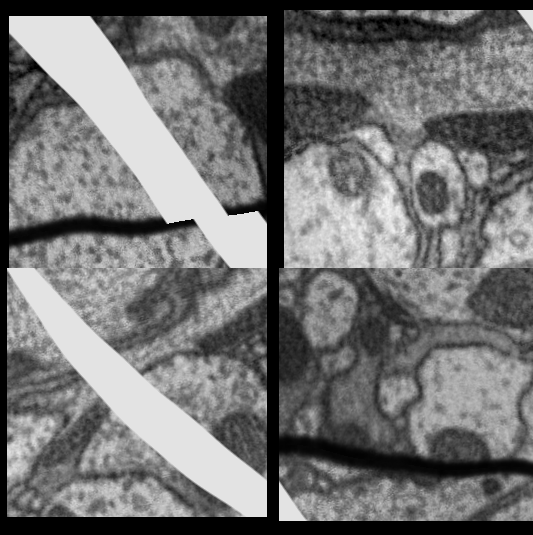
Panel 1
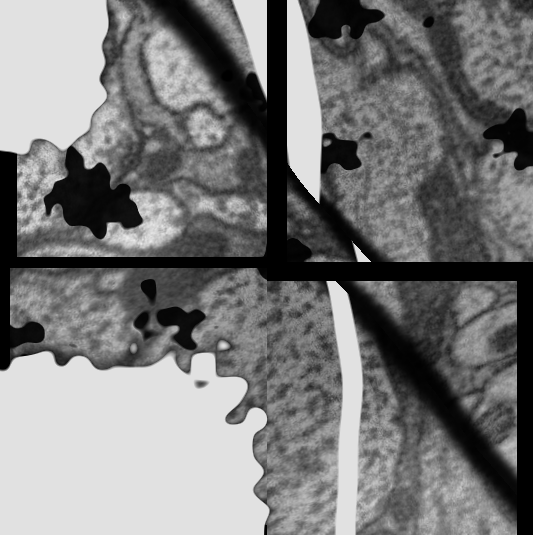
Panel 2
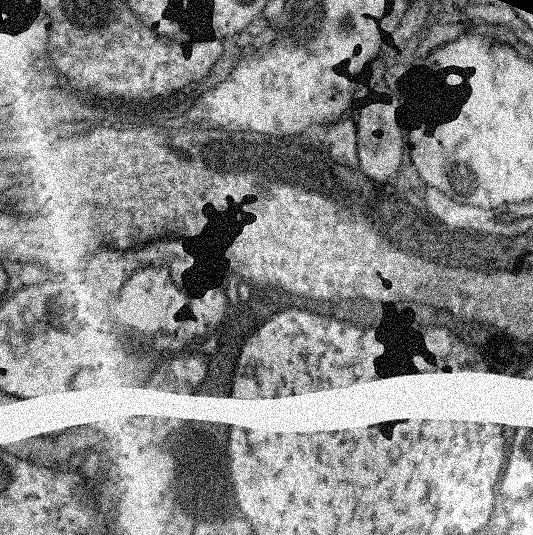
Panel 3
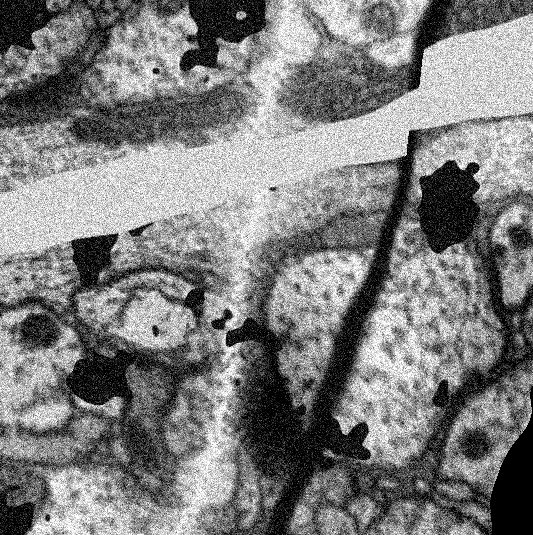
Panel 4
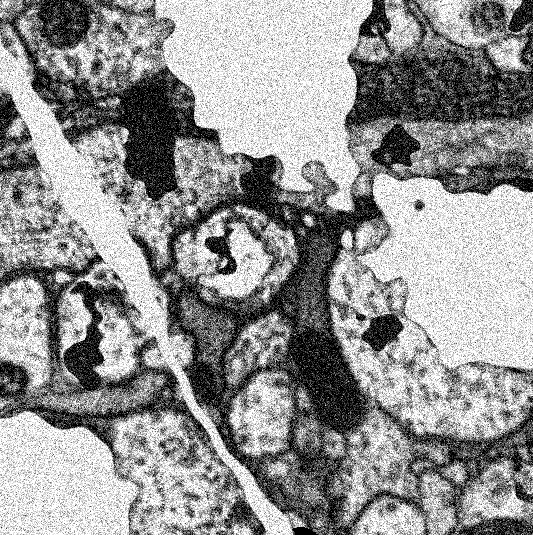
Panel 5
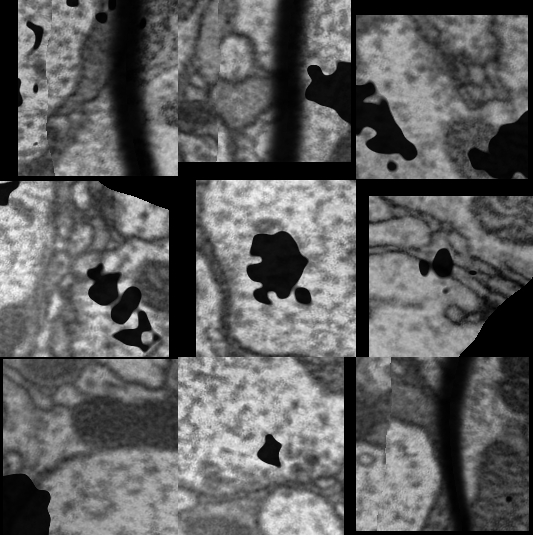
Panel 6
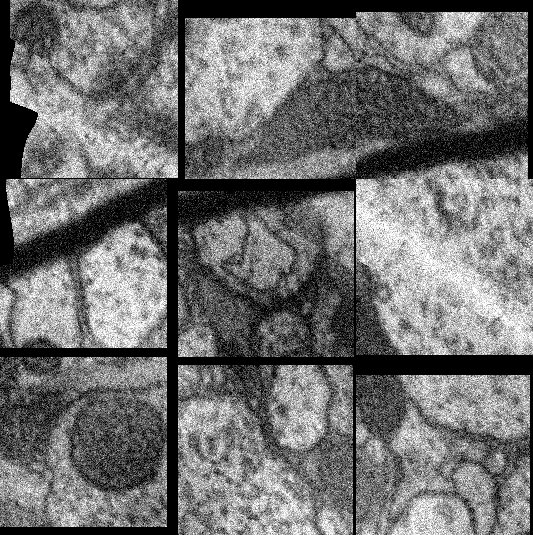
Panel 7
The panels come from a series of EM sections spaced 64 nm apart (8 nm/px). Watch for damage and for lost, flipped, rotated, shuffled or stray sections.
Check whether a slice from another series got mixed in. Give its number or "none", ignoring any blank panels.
none

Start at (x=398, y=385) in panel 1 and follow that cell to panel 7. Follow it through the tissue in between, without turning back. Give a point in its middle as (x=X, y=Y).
(x=198, y=346)

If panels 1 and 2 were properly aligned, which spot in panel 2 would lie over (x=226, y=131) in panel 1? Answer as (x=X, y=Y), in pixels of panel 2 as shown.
(x=210, y=308)

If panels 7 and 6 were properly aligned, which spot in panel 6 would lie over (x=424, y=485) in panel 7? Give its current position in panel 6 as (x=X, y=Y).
(x=12, y=427)

